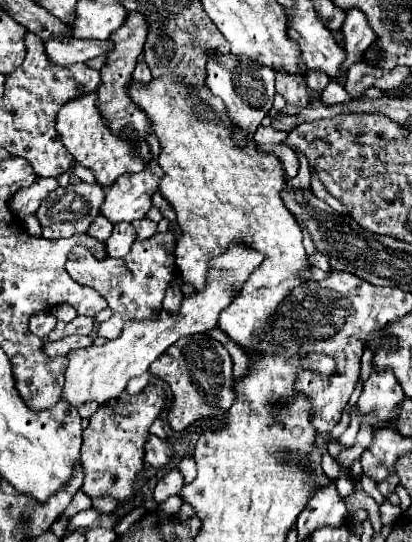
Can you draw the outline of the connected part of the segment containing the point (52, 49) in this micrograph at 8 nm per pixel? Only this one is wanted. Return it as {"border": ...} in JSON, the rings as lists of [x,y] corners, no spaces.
{"border":[[[48,39],[42,41],[46,47],[46,57],[50,63],[60,65],[60,67],[70,67],[74,63],[84,63],[88,59],[94,59],[98,55],[104,55],[114,47],[110,39],[106,41],[94,41],[94,39],[70,39],[70,41],[60,41],[60,39]]]}

